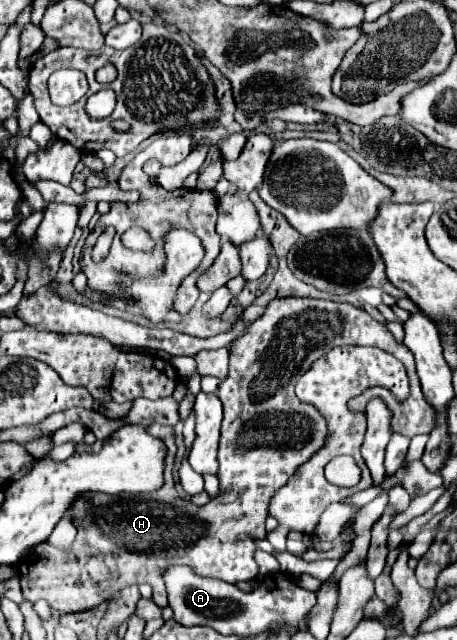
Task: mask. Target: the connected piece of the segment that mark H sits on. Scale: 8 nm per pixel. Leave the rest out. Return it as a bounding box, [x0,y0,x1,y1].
[24,296,434,614]

